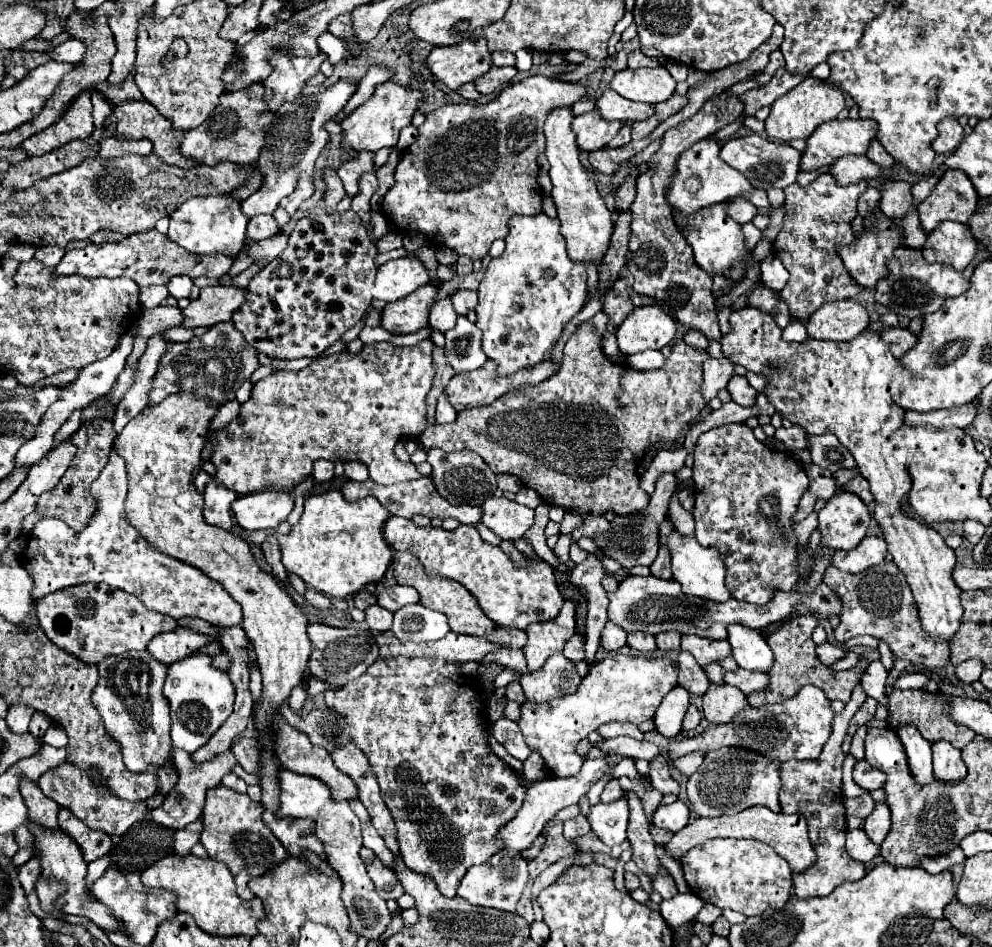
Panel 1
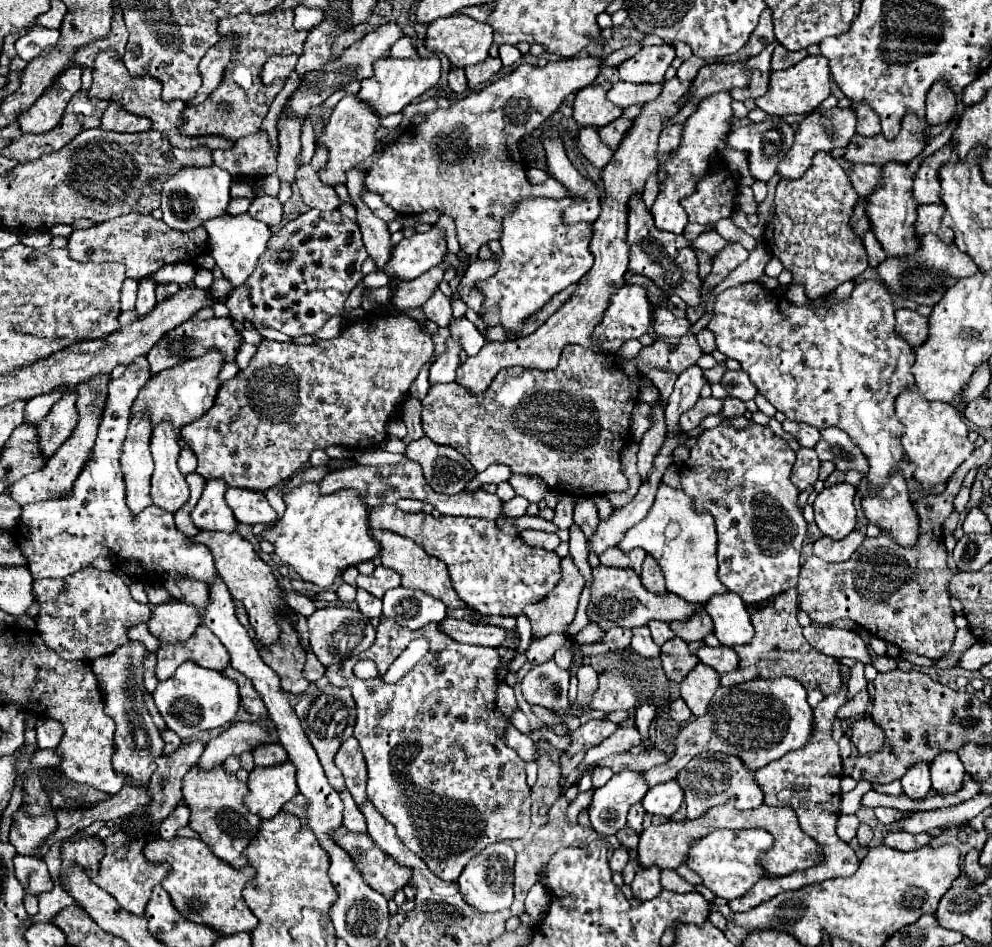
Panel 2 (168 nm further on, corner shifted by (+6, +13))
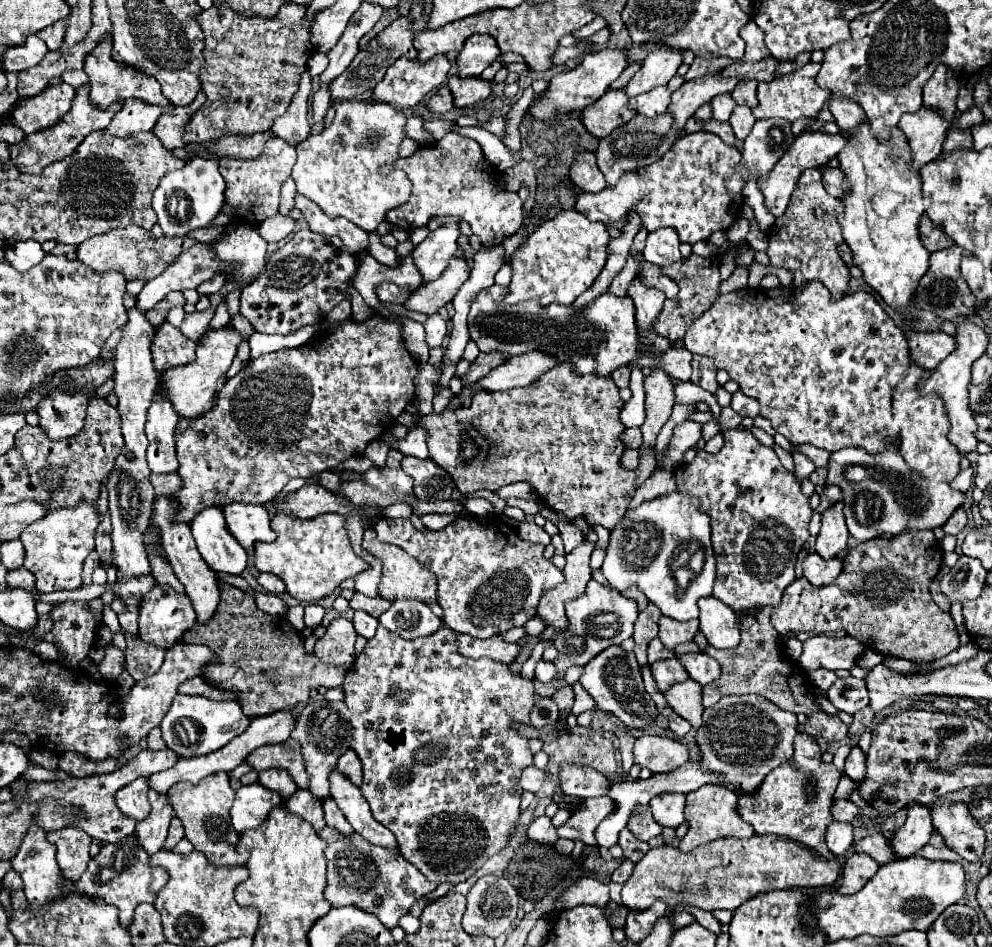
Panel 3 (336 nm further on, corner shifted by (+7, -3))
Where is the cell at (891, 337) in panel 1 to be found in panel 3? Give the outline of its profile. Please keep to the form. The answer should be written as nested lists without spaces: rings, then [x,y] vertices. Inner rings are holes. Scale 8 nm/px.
[[[907,332],[907,342],[911,360],[925,370],[937,368],[937,364],[957,348],[953,336],[945,332]]]

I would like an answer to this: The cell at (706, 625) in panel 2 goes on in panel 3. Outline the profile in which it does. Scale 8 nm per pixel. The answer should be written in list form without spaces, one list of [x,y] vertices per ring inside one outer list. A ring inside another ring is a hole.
[[[667,616],[659,618],[659,640],[663,642],[665,648],[673,650],[677,644],[693,640],[693,636],[699,630],[699,620],[689,620],[689,622],[677,622]]]

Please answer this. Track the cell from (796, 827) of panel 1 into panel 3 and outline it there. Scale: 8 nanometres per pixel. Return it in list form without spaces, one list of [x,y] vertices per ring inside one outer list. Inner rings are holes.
[[[751,836],[751,838],[725,838],[725,840],[715,840],[709,844],[703,844],[695,848],[689,854],[683,854],[679,848],[673,846],[659,846],[651,848],[633,868],[631,878],[625,882],[621,890],[621,904],[629,910],[645,910],[651,908],[655,900],[665,902],[669,908],[675,908],[679,904],[683,906],[695,906],[699,910],[735,910],[739,904],[747,902],[749,898],[761,894],[761,892],[771,892],[771,890],[783,890],[783,888],[823,888],[831,886],[839,878],[839,868],[841,862],[839,858],[823,858],[811,848],[805,848],[803,844],[797,844],[789,838],[783,836]]]

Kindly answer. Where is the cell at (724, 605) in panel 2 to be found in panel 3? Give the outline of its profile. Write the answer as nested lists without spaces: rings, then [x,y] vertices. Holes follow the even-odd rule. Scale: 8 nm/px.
[[[715,596],[701,598],[699,602],[701,632],[713,648],[735,648],[739,644],[739,624],[735,612]]]

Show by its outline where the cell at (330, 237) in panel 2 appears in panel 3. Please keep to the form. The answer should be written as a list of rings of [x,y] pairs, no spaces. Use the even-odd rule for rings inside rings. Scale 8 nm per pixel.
[[[299,230],[269,258],[265,272],[241,290],[239,312],[257,332],[289,334],[305,324],[323,320],[333,306],[347,298],[347,288],[355,272],[357,260],[337,236]]]

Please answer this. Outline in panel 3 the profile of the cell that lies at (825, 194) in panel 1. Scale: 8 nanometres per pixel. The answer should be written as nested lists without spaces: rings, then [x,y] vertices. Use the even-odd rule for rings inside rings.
[[[809,168],[801,174],[797,188],[789,200],[783,216],[779,216],[769,230],[769,250],[767,256],[773,266],[783,266],[793,272],[793,286],[803,286],[811,280],[821,280],[833,298],[841,298],[847,292],[849,268],[843,264],[837,244],[843,242],[841,226],[837,214],[841,212],[841,202],[829,196],[821,184],[821,172]]]

